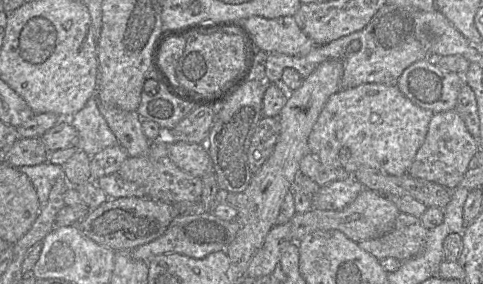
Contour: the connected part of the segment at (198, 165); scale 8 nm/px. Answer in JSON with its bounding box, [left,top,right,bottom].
[169,142,213,177]

